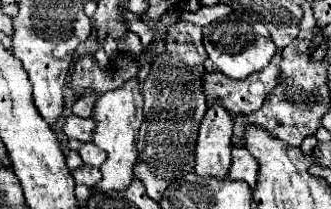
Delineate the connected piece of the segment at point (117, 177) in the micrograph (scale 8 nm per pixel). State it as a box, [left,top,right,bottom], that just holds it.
[92,77,142,191]

